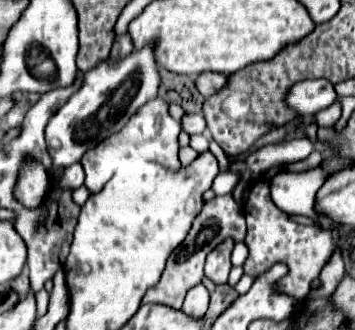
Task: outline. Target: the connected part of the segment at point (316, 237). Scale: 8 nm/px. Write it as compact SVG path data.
M270 168L266 174L250 182L250 196L246 202L246 222L248 222L248 234L244 244L248 246L248 258L244 262L244 272L250 276L264 274L276 262L288 264L289 272L277 285L279 290L295 299L303 300L310 292L310 282L318 278L322 266L330 260L330 254L338 242L336 232L324 230L320 226L300 226L294 224L278 210L270 198L268 190L268 178L278 172L278 168Z

